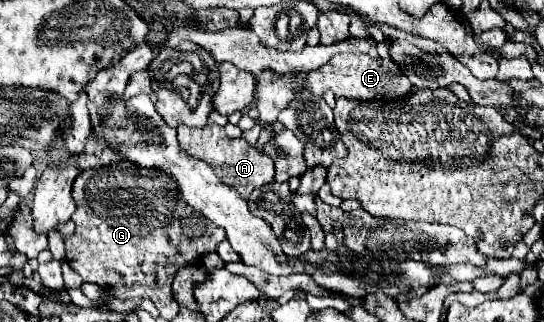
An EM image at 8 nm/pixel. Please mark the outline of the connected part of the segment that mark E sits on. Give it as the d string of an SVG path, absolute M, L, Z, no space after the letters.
M340 53L334 55L324 67L314 69L306 75L308 89L320 97L322 89L332 89L336 97L346 99L364 99L364 101L398 101L410 95L412 83L406 79L406 75L400 75L402 69L394 65L390 57L370 57L364 53Z

